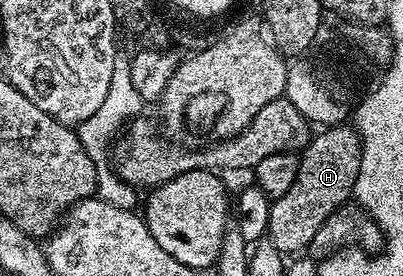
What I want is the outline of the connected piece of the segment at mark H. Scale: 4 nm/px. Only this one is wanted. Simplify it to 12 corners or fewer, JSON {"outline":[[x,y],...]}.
{"outline":[[327,125],[273,200],[266,236],[284,257],[307,251],[354,196],[363,142]]}

